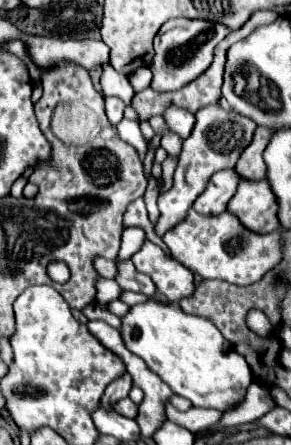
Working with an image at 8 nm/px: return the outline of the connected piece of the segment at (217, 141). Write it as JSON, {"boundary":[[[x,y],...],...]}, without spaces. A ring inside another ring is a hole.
{"boundary":[[[206,106],[196,112],[196,124],[192,134],[182,142],[182,154],[174,172],[174,186],[158,198],[160,206],[160,220],[156,224],[156,234],[164,236],[176,222],[180,222],[194,200],[204,192],[210,176],[224,168],[234,168],[244,148],[252,142],[256,130],[256,122],[236,114],[236,110],[222,110],[220,106]]]}

